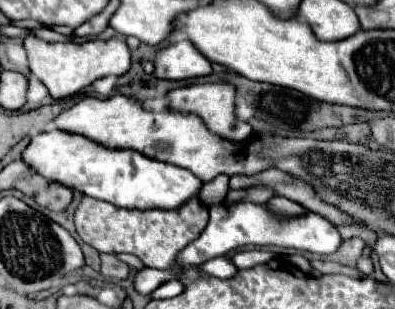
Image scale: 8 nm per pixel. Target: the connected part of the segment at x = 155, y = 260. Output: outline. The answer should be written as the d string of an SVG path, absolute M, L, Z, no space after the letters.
M84 196L76 210L74 222L78 236L98 252L136 254L146 266L168 268L174 262L174 256L198 238L204 230L208 222L208 208L198 198L192 198L176 212L164 212L164 210L140 212L140 210L116 208L108 202Z

